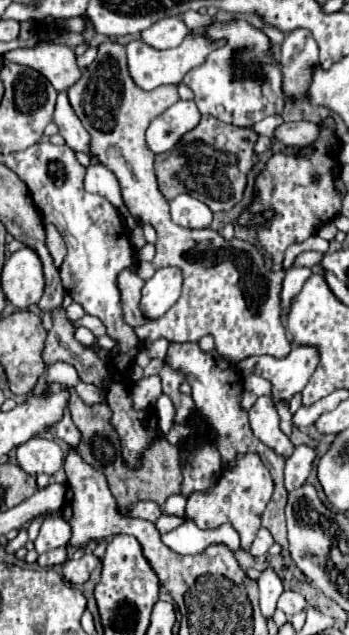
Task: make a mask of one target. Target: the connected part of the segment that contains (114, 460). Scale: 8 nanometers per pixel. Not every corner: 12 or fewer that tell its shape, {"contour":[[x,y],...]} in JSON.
{"contour":[[69,389],[77,453],[107,477],[123,513],[181,493],[179,447],[159,437],[141,469],[123,465],[105,403]]}

